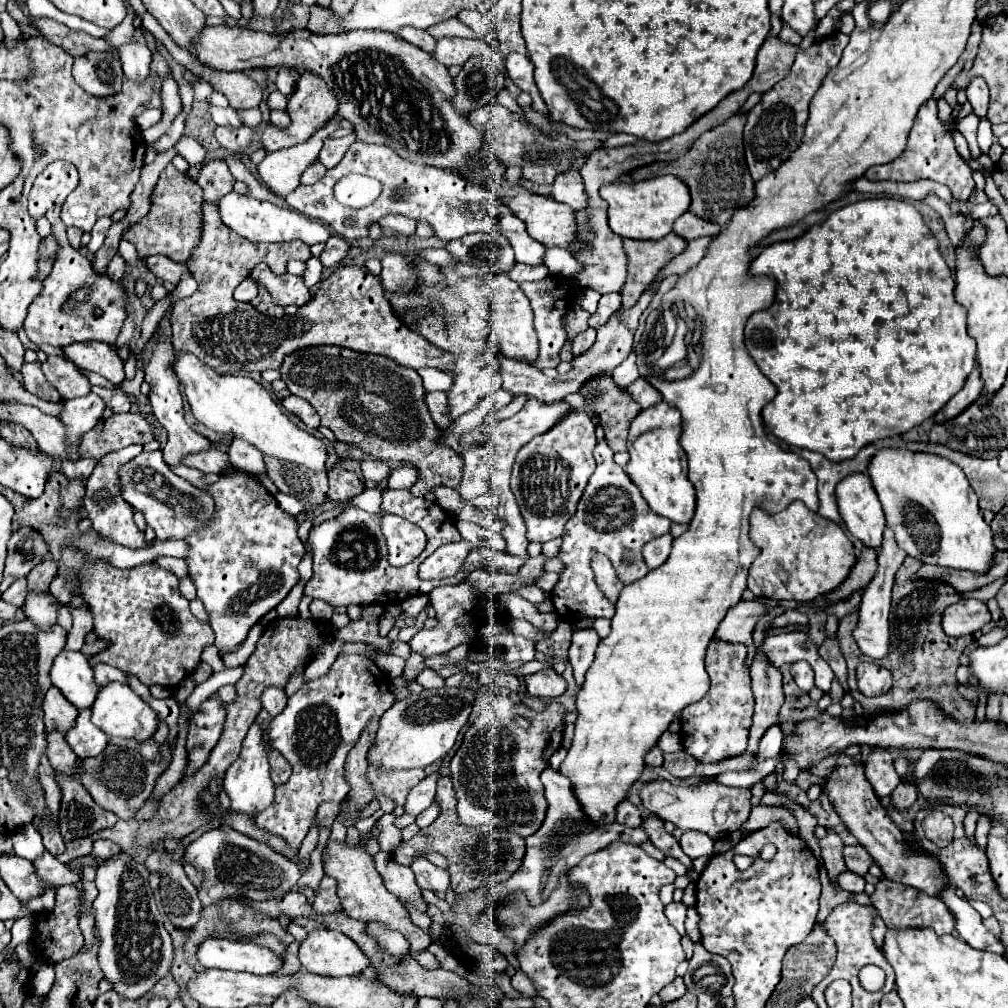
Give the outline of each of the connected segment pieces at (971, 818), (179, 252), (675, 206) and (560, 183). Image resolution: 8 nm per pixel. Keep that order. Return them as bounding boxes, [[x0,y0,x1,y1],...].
[[964,812,978,842],[124,164,202,264],[600,176,690,240],[552,166,586,210]]

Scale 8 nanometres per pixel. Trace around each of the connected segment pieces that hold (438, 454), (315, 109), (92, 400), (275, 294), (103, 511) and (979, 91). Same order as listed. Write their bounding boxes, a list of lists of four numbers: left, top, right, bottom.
[[280,346,462,496],[262,70,338,152],[62,392,106,460],[250,266,310,306],[84,444,152,548],[966,78,988,116]]

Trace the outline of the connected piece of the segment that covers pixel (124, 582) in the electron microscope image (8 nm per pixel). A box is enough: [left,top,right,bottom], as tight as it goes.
[50,544,214,688]

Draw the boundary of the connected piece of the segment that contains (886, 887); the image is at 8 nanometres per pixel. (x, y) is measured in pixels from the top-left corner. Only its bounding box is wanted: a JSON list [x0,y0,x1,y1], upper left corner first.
[870,878,948,934]

